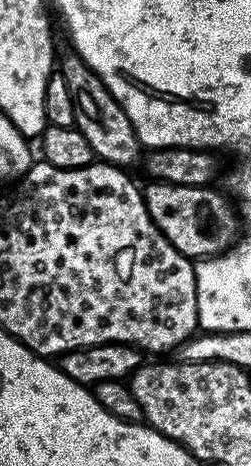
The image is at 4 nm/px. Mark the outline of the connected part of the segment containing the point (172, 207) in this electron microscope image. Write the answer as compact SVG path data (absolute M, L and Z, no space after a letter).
M160 182L146 183L143 188L147 214L151 222L179 250L190 258L212 258L228 249L233 240L235 212L216 192L216 187L179 186Z

